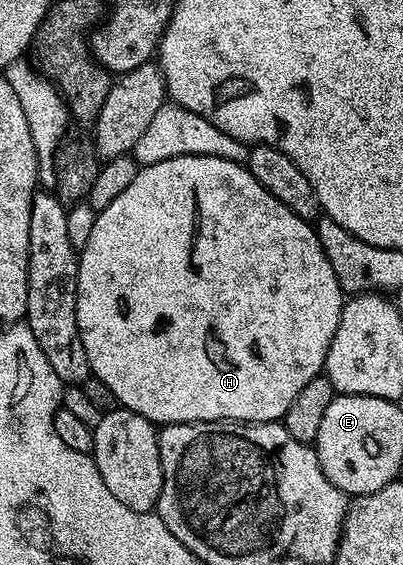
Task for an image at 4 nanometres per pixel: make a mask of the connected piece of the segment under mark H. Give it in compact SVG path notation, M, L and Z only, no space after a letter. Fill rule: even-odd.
M176 156L172 160L160 160L160 164L141 167L136 180L132 180L132 184L128 184L128 188L124 188L124 192L120 192L120 196L116 196L116 200L112 200L112 204L108 204L108 208L97 211L96 224L92 224L92 236L88 236L88 244L84 244L84 248L78 255L76 324L80 332L80 340L84 344L84 352L88 356L91 375L104 380L104 384L108 384L108 388L112 388L112 396L116 396L121 409L136 412L155 424L169 424L171 422L276 422L285 419L288 404L292 404L292 400L296 400L300 388L304 388L304 384L308 384L308 380L317 378L323 373L328 348L332 344L332 336L336 336L336 324L340 324L343 301L344 295L336 280L336 272L332 272L332 264L328 260L328 256L324 256L324 248L320 248L317 229L307 219L296 216L296 212L292 212L292 208L280 204L280 200L276 200L276 196L272 196L272 192L268 192L268 188L264 188L264 184L260 184L260 180L256 180L256 176L252 176L252 172L247 170L243 163L220 160L216 156Z

